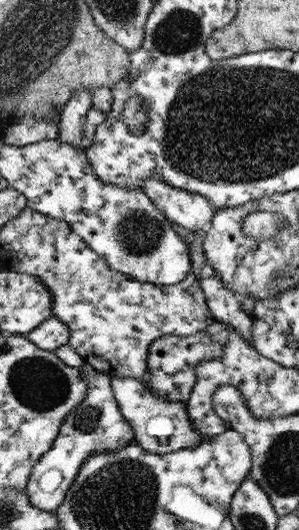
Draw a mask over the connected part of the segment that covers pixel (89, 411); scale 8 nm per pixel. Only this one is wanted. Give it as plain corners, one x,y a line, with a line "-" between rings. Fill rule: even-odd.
83,363
81,369
87,378
88,392
81,404
66,418
53,448
44,454
33,468
26,488
29,501
34,506
50,512
57,511
64,504
74,479
81,473
85,458
89,457
90,453
111,453
134,443
133,427
126,422
120,407
117,406
110,376
98,371
89,363

